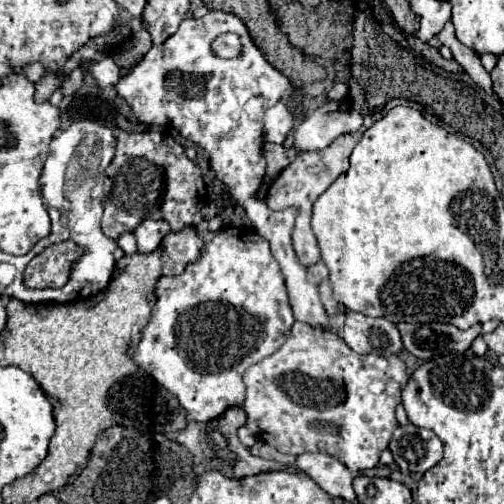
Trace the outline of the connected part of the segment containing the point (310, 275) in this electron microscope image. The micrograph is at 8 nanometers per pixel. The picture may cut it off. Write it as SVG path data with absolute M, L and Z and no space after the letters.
M317 261L315 265L307 267L307 279L313 285L319 285L323 279L327 279L327 267L325 267L325 263L323 261Z

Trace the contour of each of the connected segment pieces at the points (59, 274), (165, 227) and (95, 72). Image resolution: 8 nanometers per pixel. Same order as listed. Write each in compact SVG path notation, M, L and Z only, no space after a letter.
M63 241L57 245L49 245L39 255L31 259L25 269L25 285L33 289L43 287L63 287L69 279L69 267L81 255L81 247L73 241Z
M145 219L135 231L135 239L137 239L137 251L139 253L151 253L159 247L161 239L171 233L171 227L167 221L153 221L153 219Z
M105 57L105 59L101 59L101 61L85 61L85 63L81 63L81 67L83 67L85 71L89 71L89 73L97 79L97 83L99 83L101 87L115 85L117 79L121 77L119 67L117 67L109 57Z

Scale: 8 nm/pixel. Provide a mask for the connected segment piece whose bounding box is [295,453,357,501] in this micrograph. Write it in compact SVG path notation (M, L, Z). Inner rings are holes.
M301 453L295 465L305 471L323 491L331 497L343 497L347 501L357 501L353 491L353 473L335 457L327 453Z

